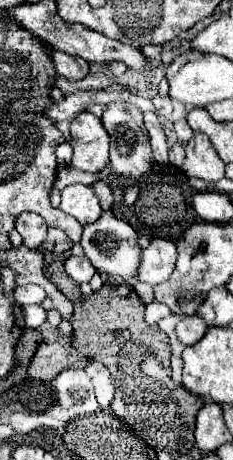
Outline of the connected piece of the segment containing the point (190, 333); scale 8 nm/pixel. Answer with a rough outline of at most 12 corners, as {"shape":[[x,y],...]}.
{"shape":[[199,317],[177,323],[177,339],[189,347],[201,341],[207,325]]}

